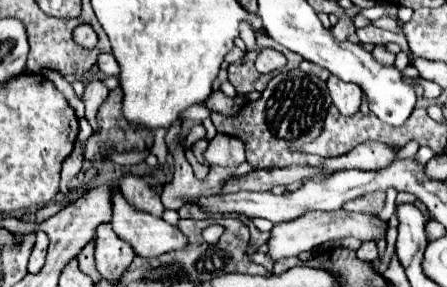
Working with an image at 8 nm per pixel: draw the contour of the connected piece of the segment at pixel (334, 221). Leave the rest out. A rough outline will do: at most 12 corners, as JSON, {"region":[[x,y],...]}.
{"region":[[314,210],[276,224],[266,256],[292,258],[348,236],[378,240],[370,214]]}

